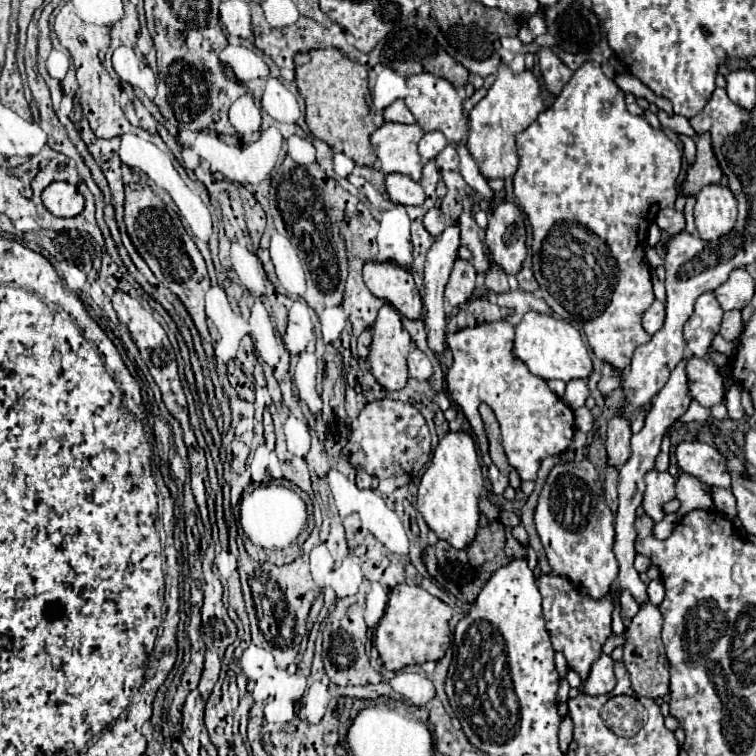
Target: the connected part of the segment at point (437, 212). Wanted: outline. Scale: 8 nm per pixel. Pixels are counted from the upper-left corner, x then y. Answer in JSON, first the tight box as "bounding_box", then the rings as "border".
{"bounding_box":[424,208,446,236],"border":[[[430,208],[426,212],[426,216],[424,216],[424,228],[430,234],[434,234],[434,236],[442,234],[442,230],[446,228],[446,222],[444,222],[444,214],[442,214],[440,208]]]}

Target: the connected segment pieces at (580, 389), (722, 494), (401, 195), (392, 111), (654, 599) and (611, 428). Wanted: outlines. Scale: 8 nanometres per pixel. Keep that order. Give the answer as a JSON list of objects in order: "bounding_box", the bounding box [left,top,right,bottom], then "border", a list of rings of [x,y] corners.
[{"bounding_box":[564,380,590,410],"border":[[[570,380],[570,382],[566,384],[564,402],[566,402],[572,410],[584,406],[584,402],[586,402],[588,396],[590,396],[590,392],[588,392],[588,386],[586,386],[584,380]]]},{"bounding_box":[710,488,736,518],"border":[[[712,488],[710,490],[712,500],[716,504],[716,512],[726,516],[726,518],[734,518],[736,516],[736,502],[734,502],[734,494],[728,488]]]},{"bounding_box":[386,174,424,206],"border":[[[388,174],[386,176],[386,190],[388,190],[388,196],[394,204],[418,206],[424,202],[422,186],[404,174]]]},{"bounding_box":[384,100,414,124],"border":[[[396,100],[392,102],[386,110],[384,110],[384,120],[386,122],[400,122],[400,124],[414,124],[414,116],[408,110],[408,106],[404,104],[404,100]]]},{"bounding_box":[648,580,664,606],"border":[[[652,580],[648,584],[648,596],[650,596],[650,602],[654,606],[660,606],[660,602],[664,600],[664,586],[662,586],[662,580]]]},{"bounding_box":[606,416,630,468],"border":[[[616,416],[608,424],[608,436],[606,436],[606,454],[608,454],[608,466],[620,468],[630,458],[630,422],[624,416]]]}]

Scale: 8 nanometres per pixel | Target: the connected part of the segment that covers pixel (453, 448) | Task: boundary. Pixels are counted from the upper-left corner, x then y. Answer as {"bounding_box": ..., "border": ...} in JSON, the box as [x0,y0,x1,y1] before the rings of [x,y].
{"bounding_box":[418,432,484,550],"border":[[[448,432],[436,446],[434,456],[422,476],[418,488],[418,510],[428,528],[456,550],[466,548],[476,536],[480,520],[478,498],[482,484],[484,480],[474,440],[464,432]]]}

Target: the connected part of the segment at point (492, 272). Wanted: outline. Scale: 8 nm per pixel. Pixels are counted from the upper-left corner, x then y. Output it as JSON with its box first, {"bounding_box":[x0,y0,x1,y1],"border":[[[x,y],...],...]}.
{"bounding_box":[486,266,510,294],"border":[[[498,266],[488,268],[488,272],[486,272],[486,286],[488,286],[488,290],[492,290],[496,294],[502,294],[502,292],[508,292],[510,290],[508,280],[506,280],[506,274]]]}

